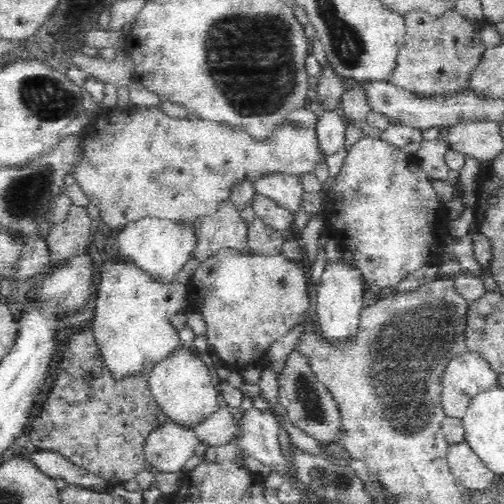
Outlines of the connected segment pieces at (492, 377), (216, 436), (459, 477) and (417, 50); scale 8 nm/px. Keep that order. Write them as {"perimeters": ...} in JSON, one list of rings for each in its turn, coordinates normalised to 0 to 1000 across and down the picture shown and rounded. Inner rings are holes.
{"perimeters":[[[[925,690],[897,708],[883,722],[875,746],[877,806],[887,825],[917,827],[933,790],[982,764],[986,746],[964,708],[940,692]]],[[[440,804],[417,823],[407,825],[405,833],[381,853],[397,877],[415,885],[440,885],[456,877],[464,849],[468,849],[464,825],[454,810]]],[[[923,871],[889,879],[887,917],[913,966],[960,972],[988,944],[942,901]]],[[[903,12],[885,16],[877,28],[813,16],[802,32],[808,65],[784,129],[760,163],[829,194],[889,194],[935,177],[937,143],[966,97],[952,71],[952,50],[933,44]]]]}

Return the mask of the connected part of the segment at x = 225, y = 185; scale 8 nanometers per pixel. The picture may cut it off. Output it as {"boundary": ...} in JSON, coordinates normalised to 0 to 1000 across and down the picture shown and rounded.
{"boundary":[[[262,204],[242,214],[204,210],[192,228],[159,260],[167,276],[167,310],[149,327],[145,349],[175,397],[200,417],[202,440],[214,440],[222,460],[286,427],[373,437],[419,423],[440,391],[454,389],[454,369],[480,351],[502,361],[512,343],[552,337],[595,349],[621,341],[627,325],[645,321],[649,310],[635,288],[629,252],[583,244],[575,236],[560,240],[530,276],[510,278],[429,242],[337,232],[312,210],[276,212]]]}

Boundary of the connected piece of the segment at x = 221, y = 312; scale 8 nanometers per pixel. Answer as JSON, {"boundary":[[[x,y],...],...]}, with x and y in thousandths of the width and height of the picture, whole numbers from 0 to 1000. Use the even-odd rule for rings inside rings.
{"boundary":[[[438,492],[433,500],[427,500],[421,508],[407,512],[403,518],[395,518],[389,540],[375,552],[375,558],[367,563],[373,577],[375,613],[385,619],[393,619],[405,633],[409,643],[409,667],[413,679],[419,683],[419,696],[429,698],[437,714],[454,718],[456,726],[484,726],[488,718],[506,722],[508,716],[524,702],[528,688],[550,671],[567,667],[579,651],[587,649],[599,629],[605,625],[607,615],[615,611],[615,563],[611,563],[611,548],[599,534],[595,518],[583,518],[579,512],[569,510],[563,502],[504,502],[494,498],[474,498],[464,492]]]}

